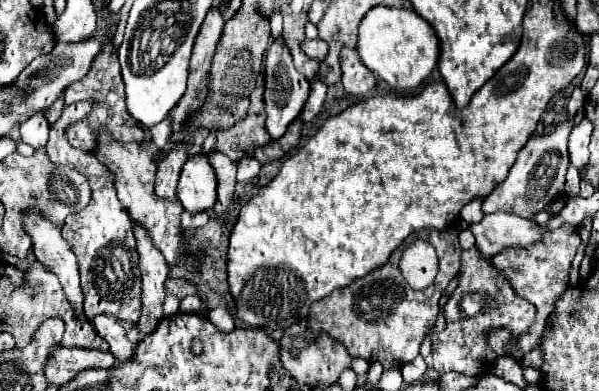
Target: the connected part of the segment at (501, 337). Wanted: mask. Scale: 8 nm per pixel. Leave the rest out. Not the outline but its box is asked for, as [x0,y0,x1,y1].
[489,329,511,355]

